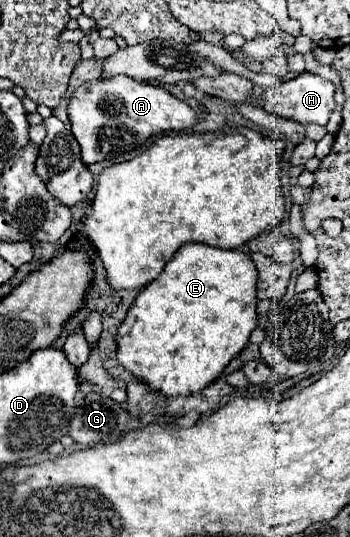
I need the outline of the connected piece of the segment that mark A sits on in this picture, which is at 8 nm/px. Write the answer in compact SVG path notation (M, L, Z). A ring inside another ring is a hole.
M116 75L80 85L68 99L68 119L72 133L80 143L82 161L92 165L98 161L116 159L162 131L188 129L196 123L196 113L162 87L134 81L128 75Z

